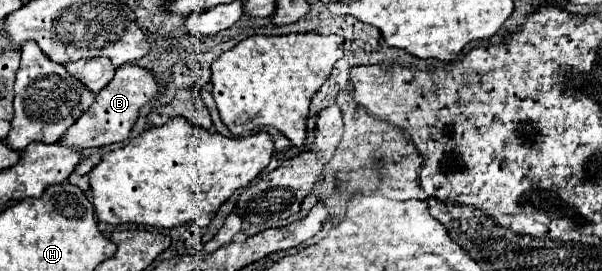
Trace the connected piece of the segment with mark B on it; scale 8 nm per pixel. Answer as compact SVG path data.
M140 65L118 67L114 79L96 95L94 107L90 107L90 111L86 111L86 115L82 115L78 123L74 123L74 127L70 127L70 131L62 137L60 143L74 143L76 147L88 149L88 147L104 147L128 139L132 127L138 121L140 109L144 105L150 105L158 97L158 91L160 91L160 83L148 67L140 67Z

